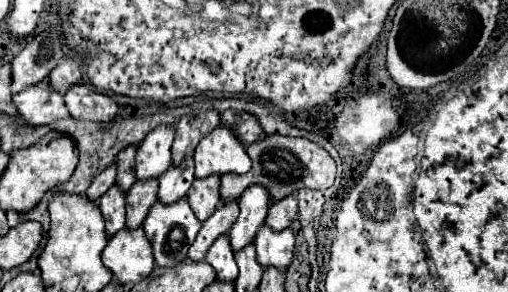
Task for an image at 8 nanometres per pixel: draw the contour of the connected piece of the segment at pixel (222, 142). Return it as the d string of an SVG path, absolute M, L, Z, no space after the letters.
M217 127L211 135L203 137L195 149L195 177L205 179L211 175L247 173L251 159L245 153L245 145L235 139L235 131L229 127Z

